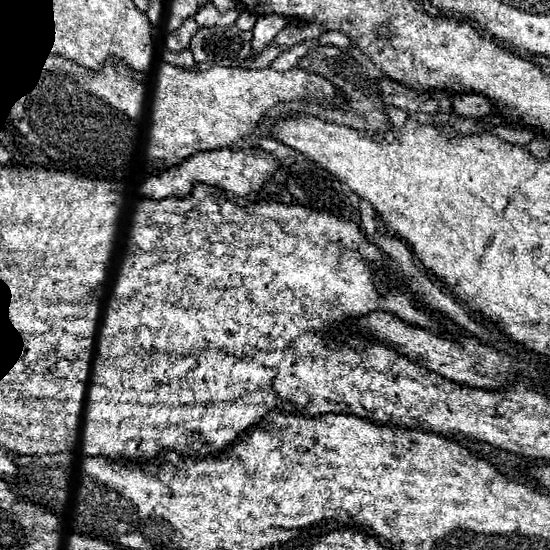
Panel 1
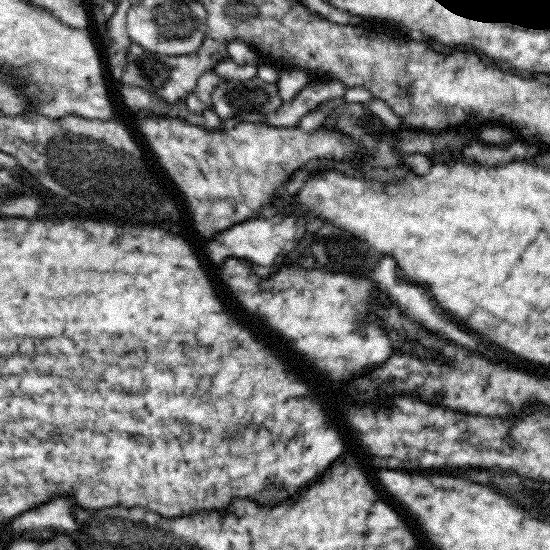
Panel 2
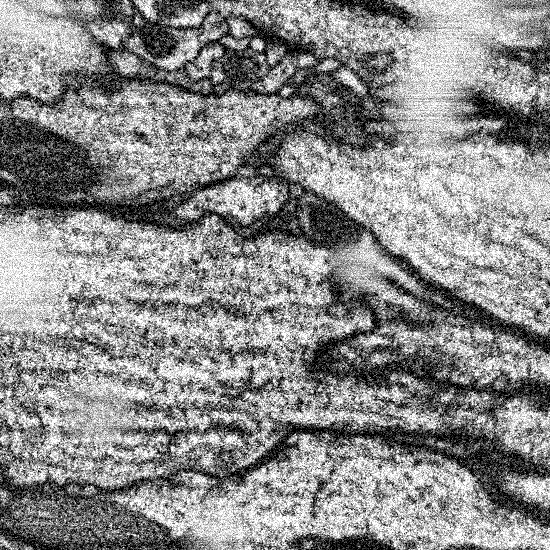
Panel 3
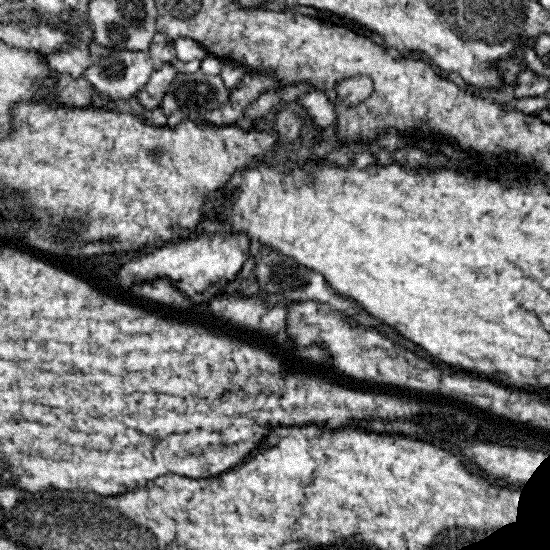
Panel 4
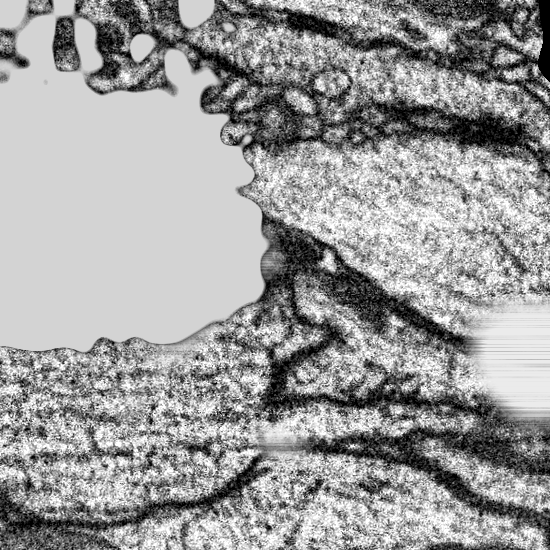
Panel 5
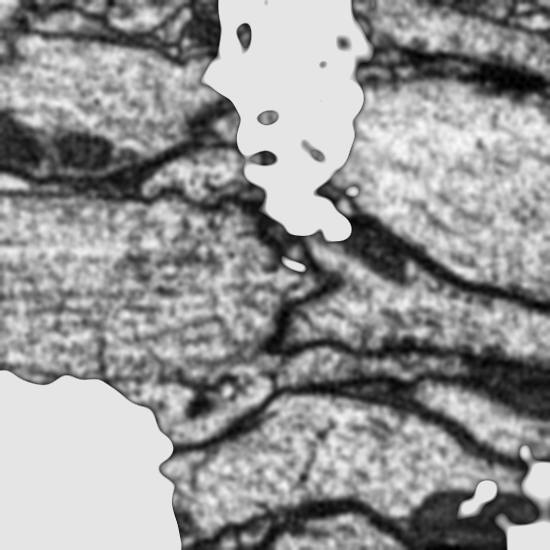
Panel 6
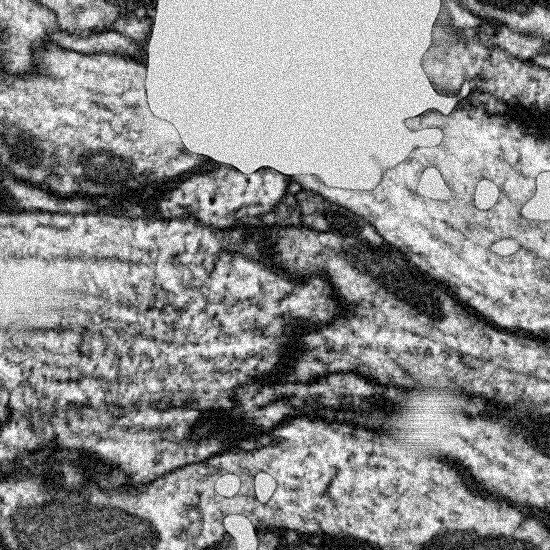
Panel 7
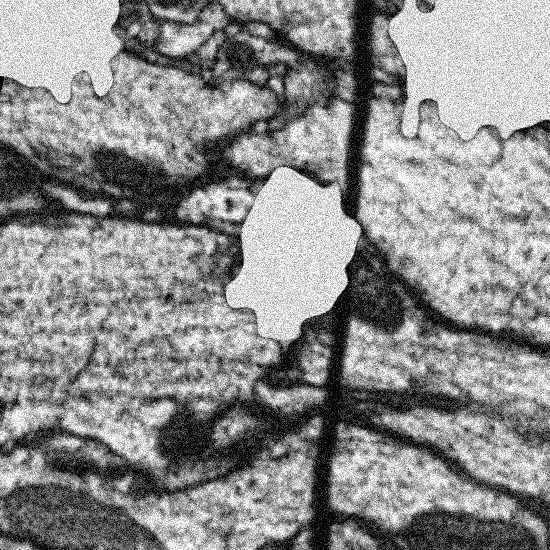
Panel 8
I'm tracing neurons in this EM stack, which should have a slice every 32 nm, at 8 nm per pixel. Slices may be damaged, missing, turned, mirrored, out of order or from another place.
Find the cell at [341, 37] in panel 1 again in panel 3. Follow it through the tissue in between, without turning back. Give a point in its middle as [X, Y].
[328, 66]

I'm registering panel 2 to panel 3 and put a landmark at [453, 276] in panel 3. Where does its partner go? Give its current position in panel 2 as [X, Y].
[467, 304]

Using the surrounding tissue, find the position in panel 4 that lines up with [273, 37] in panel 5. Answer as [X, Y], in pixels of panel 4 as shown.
[295, 34]

